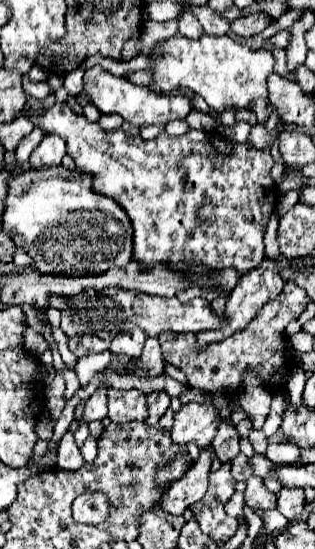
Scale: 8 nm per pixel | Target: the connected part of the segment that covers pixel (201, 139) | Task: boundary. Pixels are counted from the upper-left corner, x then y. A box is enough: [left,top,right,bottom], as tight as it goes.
[28,103,278,275]

